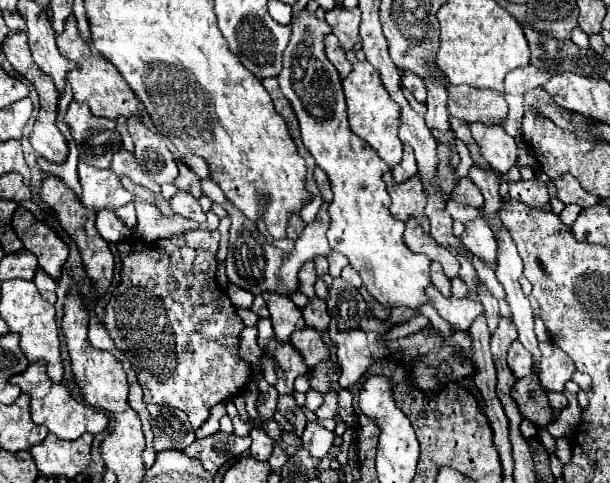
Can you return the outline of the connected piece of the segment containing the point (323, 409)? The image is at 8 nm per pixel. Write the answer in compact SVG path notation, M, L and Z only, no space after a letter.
M329 390L323 394L323 404L315 410L319 420L327 420L327 418L335 418L337 416L337 392Z

